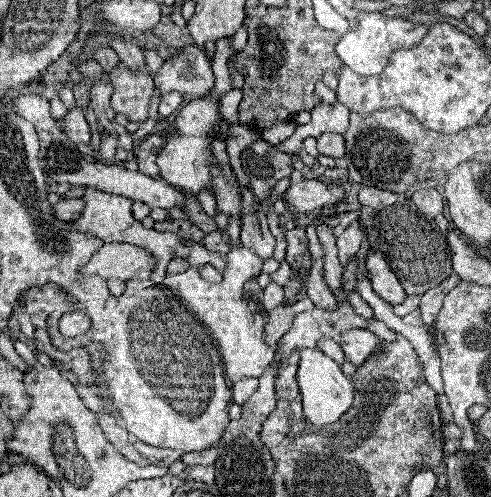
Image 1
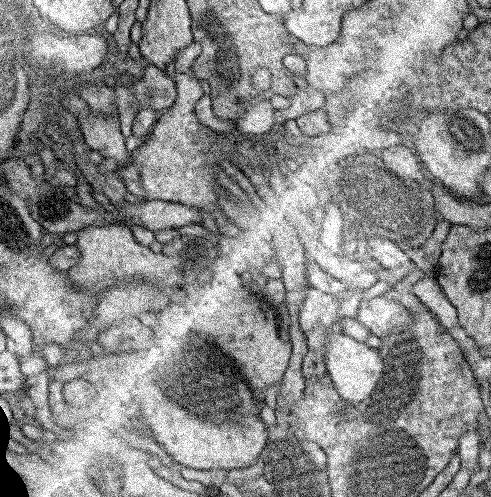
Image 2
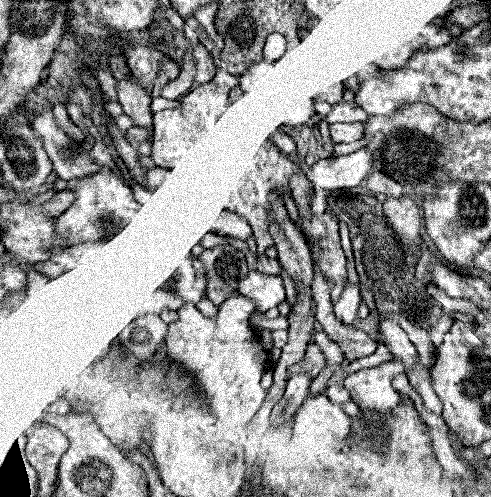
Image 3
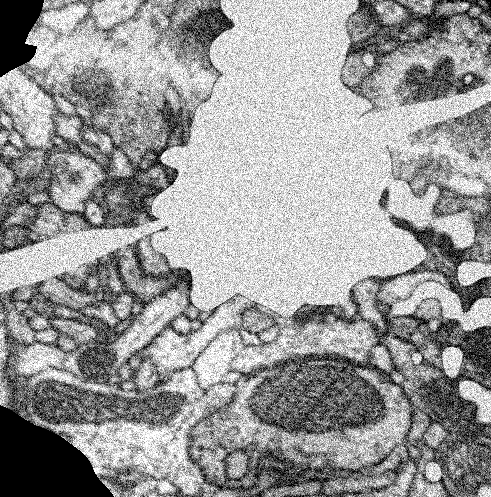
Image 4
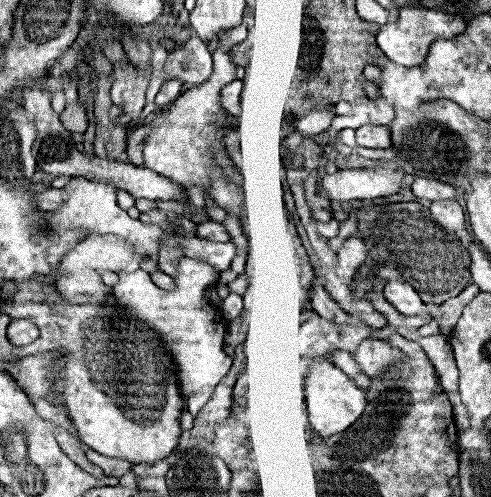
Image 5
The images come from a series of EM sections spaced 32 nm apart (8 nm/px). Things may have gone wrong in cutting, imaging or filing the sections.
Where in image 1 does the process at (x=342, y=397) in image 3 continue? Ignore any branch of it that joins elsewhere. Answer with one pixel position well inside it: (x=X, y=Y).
(x=329, y=346)

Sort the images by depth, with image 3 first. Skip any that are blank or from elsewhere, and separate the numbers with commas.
3, 2, 5, 1, 4

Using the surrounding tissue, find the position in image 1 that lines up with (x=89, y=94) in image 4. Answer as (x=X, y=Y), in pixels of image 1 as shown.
(x=263, y=49)

